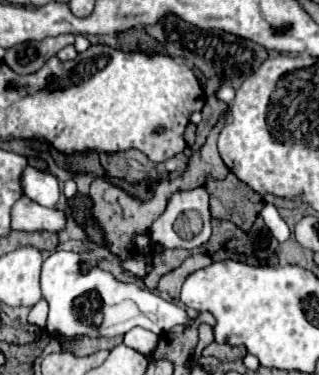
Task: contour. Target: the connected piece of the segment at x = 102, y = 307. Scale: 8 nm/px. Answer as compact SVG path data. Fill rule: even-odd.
M53 251L41 269L41 291L49 303L49 319L47 331L53 337L73 337L73 335L89 335L89 337L113 337L125 335L133 327L149 329L157 335L169 333L173 325L191 327L193 319L187 311L175 303L167 303L159 295L149 289L139 289L133 283L121 283L109 271L99 267L91 269L89 275L79 273L77 263L81 261L79 253L73 251ZM97 295L101 321L97 325Z

